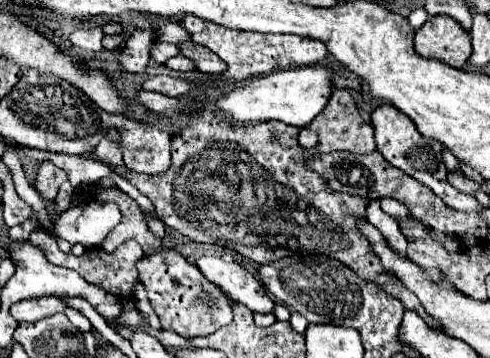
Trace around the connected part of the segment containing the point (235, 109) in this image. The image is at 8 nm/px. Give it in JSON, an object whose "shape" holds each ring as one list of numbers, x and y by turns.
{"shape":[[304,66,304,68,290,68,278,70,268,76,250,78,248,84,236,86,232,92,218,96,218,108,232,116,236,122,266,122,266,120,280,120,284,124,304,128,312,118,316,118,322,108,326,106,332,94,332,70,328,66]]}

